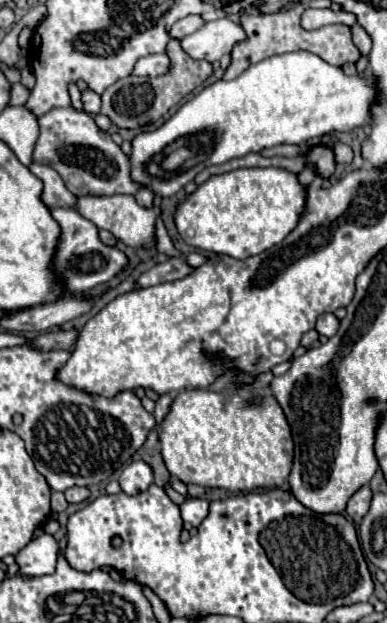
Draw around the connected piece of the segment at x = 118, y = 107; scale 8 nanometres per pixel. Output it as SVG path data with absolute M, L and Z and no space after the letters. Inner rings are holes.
M179 45L167 47L167 55L171 59L171 67L169 67L167 73L163 73L159 77L151 77L151 79L149 77L133 77L133 75L129 75L125 79L115 81L101 95L101 99L103 99L101 113L107 115L115 127L119 127L119 129L139 129L139 127L155 123L173 105L181 103L181 99L191 95L199 85L203 85L213 75L213 67L211 67L209 61L191 59L183 51L183 47L179 47Z

